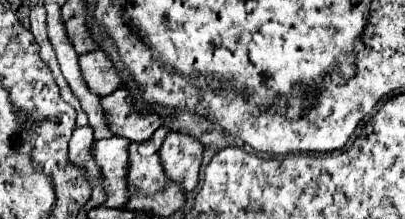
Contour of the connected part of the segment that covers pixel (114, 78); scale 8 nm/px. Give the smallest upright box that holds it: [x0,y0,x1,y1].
[79,50,125,96]

